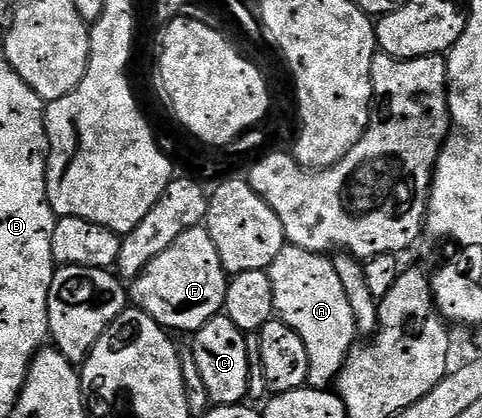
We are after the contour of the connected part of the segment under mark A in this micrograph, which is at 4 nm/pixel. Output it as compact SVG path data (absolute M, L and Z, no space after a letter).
M287 246L276 254L269 266L274 310L277 319L283 320L296 334L300 334L300 342L304 342L304 350L308 350L308 378L306 384L312 388L329 389L338 379L338 372L344 366L350 349L355 347L358 327L352 318L352 306L348 306L348 297L344 295L344 286L336 275L333 259L320 252L309 252L303 248Z

